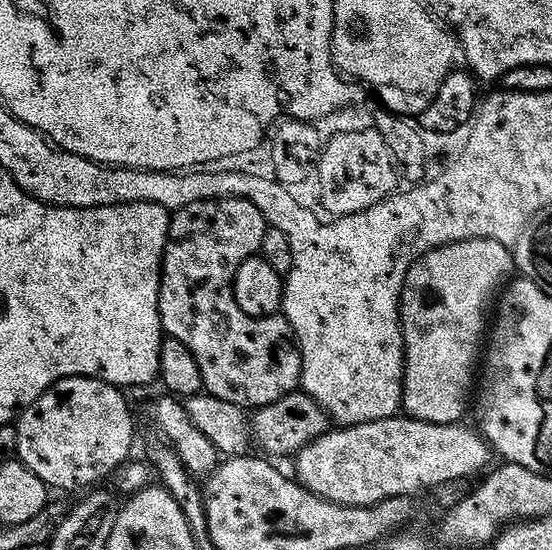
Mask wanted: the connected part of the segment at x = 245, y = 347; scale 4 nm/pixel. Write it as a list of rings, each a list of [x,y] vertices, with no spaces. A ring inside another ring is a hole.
[[[219,198],[217,200],[203,200],[193,202],[190,206],[177,211],[170,219],[170,239],[166,245],[166,259],[162,262],[162,287],[160,288],[160,316],[162,317],[163,331],[171,339],[179,341],[188,348],[188,352],[195,357],[199,366],[200,376],[203,377],[205,393],[216,396],[220,400],[228,400],[228,404],[236,404],[243,408],[257,408],[267,406],[284,396],[295,393],[302,384],[302,353],[298,350],[298,343],[294,336],[294,330],[285,320],[259,320],[248,316],[236,304],[234,295],[234,281],[240,264],[244,264],[249,258],[255,257],[261,251],[262,241],[266,235],[268,223],[266,216],[246,198]]]

